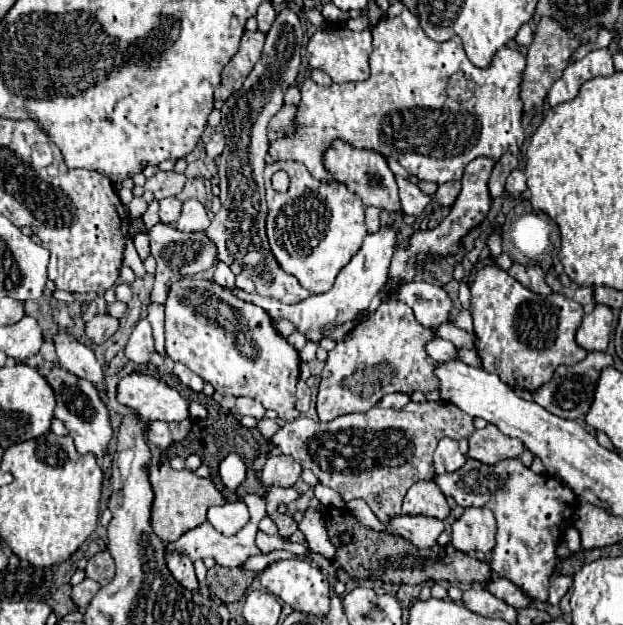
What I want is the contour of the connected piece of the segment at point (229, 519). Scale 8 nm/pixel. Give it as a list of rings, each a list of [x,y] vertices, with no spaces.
[[[243,501],[225,503],[222,506],[211,506],[207,511],[207,521],[223,535],[231,537],[249,523],[249,511]]]

